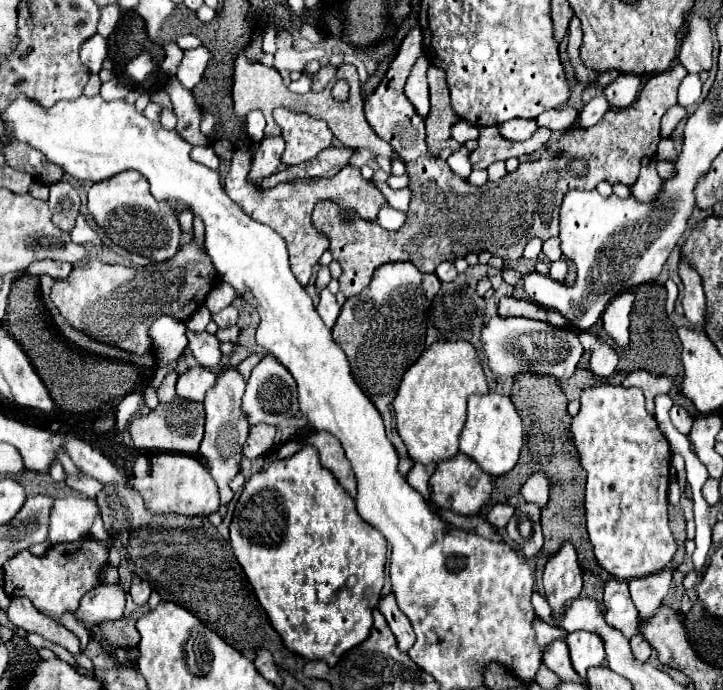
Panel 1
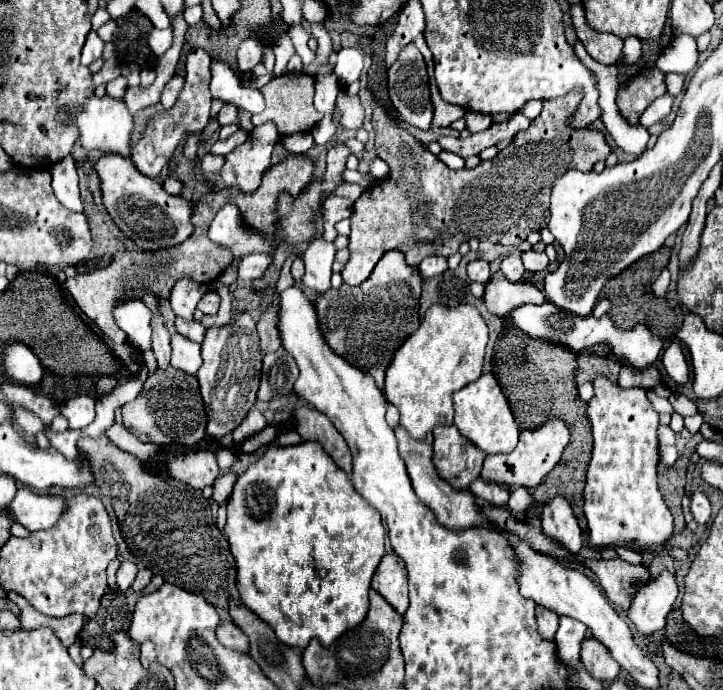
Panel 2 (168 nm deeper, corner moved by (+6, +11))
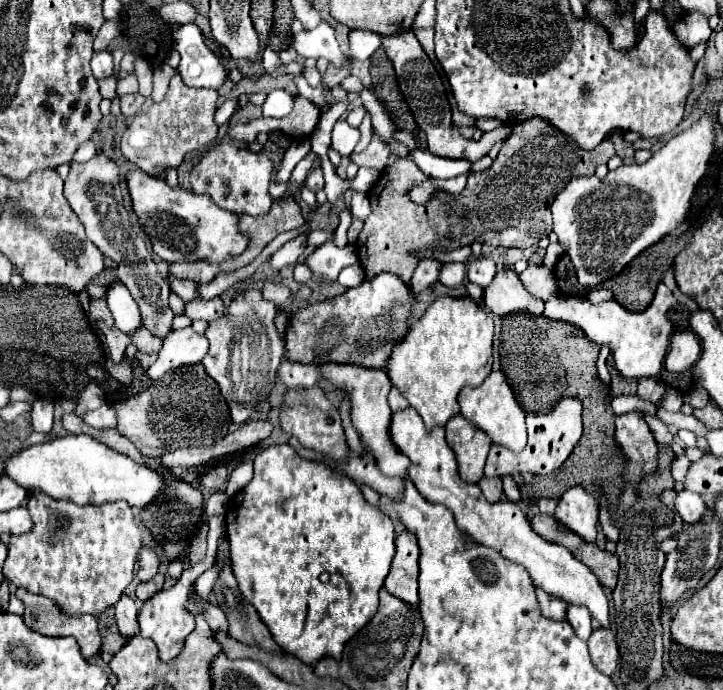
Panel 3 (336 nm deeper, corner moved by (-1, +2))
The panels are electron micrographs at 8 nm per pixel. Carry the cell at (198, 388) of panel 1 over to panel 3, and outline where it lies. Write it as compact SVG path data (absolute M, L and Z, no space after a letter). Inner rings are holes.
M192 328L174 330L162 344L162 352L158 360L148 368L148 376L152 382L158 382L162 374L180 366L194 366L204 360L208 354L208 340L198 336Z

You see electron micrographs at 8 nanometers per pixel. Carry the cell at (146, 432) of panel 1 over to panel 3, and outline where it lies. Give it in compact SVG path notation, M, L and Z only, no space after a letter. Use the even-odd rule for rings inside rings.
M184 366L184 370L172 370L168 372L158 384L150 386L148 390L140 392L138 396L132 396L124 402L116 404L118 412L118 432L126 436L144 456L156 458L166 452L174 452L180 448L192 448L192 446L210 446L216 440L224 438L228 434L230 426L230 414L228 414L228 404L224 398L220 398L216 382L208 378L204 372L204 366Z

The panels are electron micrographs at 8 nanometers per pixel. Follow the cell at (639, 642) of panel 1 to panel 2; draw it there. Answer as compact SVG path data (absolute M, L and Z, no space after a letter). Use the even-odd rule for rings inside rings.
M663 569L657 577L641 587L629 607L629 619L641 635L653 635L665 627L665 617L677 599L677 575Z

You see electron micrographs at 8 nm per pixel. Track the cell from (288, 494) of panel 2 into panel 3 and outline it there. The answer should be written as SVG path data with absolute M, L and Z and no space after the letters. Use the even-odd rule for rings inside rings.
M288 444L268 446L254 458L254 478L248 482L248 486L238 496L232 498L226 518L228 518L226 520L226 536L230 540L232 572L236 576L238 588L240 588L242 596L258 610L260 618L270 628L270 632L272 632L274 640L278 642L278 646L282 650L286 650L288 654L294 654L296 658L300 658L302 662L308 662L308 664L318 662L322 656L332 656L332 658L340 660L344 644L358 630L362 630L372 620L372 616L376 614L378 590L382 588L382 582L384 582L384 578L388 576L388 570L390 570L390 562L394 558L394 524L392 524L392 520L386 514L382 514L376 506L368 504L364 500L358 484L350 476L346 476L346 474L342 474L338 470L332 470L332 466L328 462L324 462L324 460L300 458L296 454L296 450L292 446L288 446ZM322 572L330 574L328 582L320 580Z

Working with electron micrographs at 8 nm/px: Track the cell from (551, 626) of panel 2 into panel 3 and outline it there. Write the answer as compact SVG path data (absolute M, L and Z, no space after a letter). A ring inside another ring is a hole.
M536 590L536 596L544 618L552 618L554 622L566 620L566 608L568 608L566 604L562 604L558 598L548 598L546 594L542 594L542 590Z

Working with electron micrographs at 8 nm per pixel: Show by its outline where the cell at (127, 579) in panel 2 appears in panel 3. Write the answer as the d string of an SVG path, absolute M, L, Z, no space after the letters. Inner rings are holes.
M142 548L142 550L140 550L140 568L138 568L138 572L136 572L136 578L138 578L140 582L148 582L148 580L158 572L158 564L160 564L158 556L156 556L152 550Z

